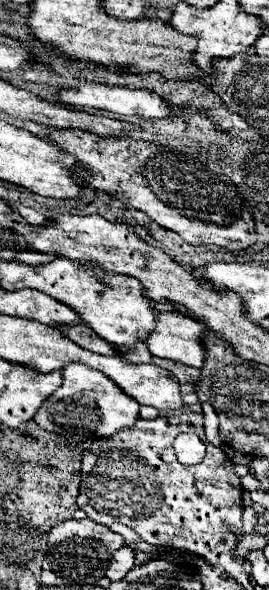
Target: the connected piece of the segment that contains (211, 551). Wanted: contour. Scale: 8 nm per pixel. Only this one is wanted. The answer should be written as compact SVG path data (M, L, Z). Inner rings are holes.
M159 416L155 420L137 420L131 428L119 430L115 436L95 440L89 448L83 448L81 452L81 484L79 484L79 496L77 506L95 522L101 522L105 526L113 522L125 522L129 528L141 534L145 542L151 544L151 516L159 512L159 504L163 508L163 544L187 550L191 554L197 554L205 558L211 564L221 564L231 574L231 560L233 560L233 548L237 546L237 538L243 534L243 500L241 500L241 484L239 476L233 470L233 462L227 460L227 456L215 448L213 444L207 444L207 454L201 464L195 466L183 466L177 462L173 452L173 440L181 432L193 432L191 424L179 424L169 416ZM225 522L231 526L235 524L235 532L225 530Z

